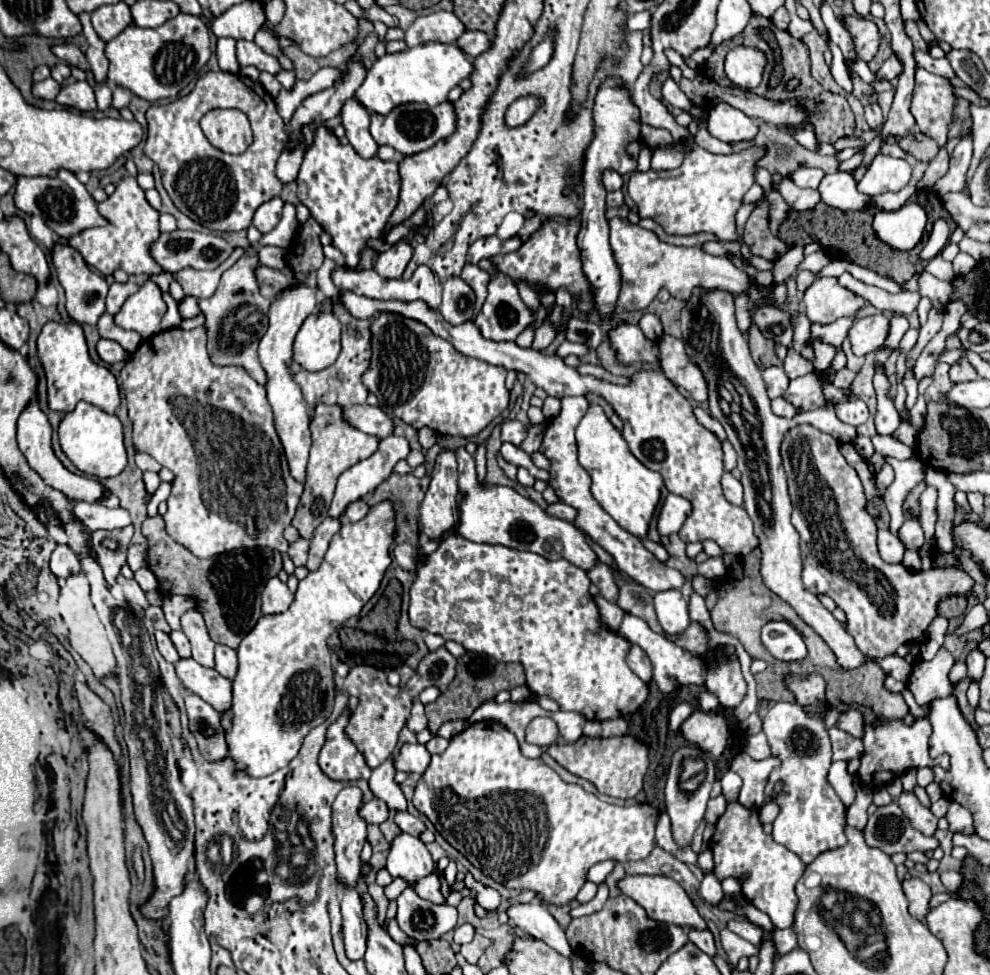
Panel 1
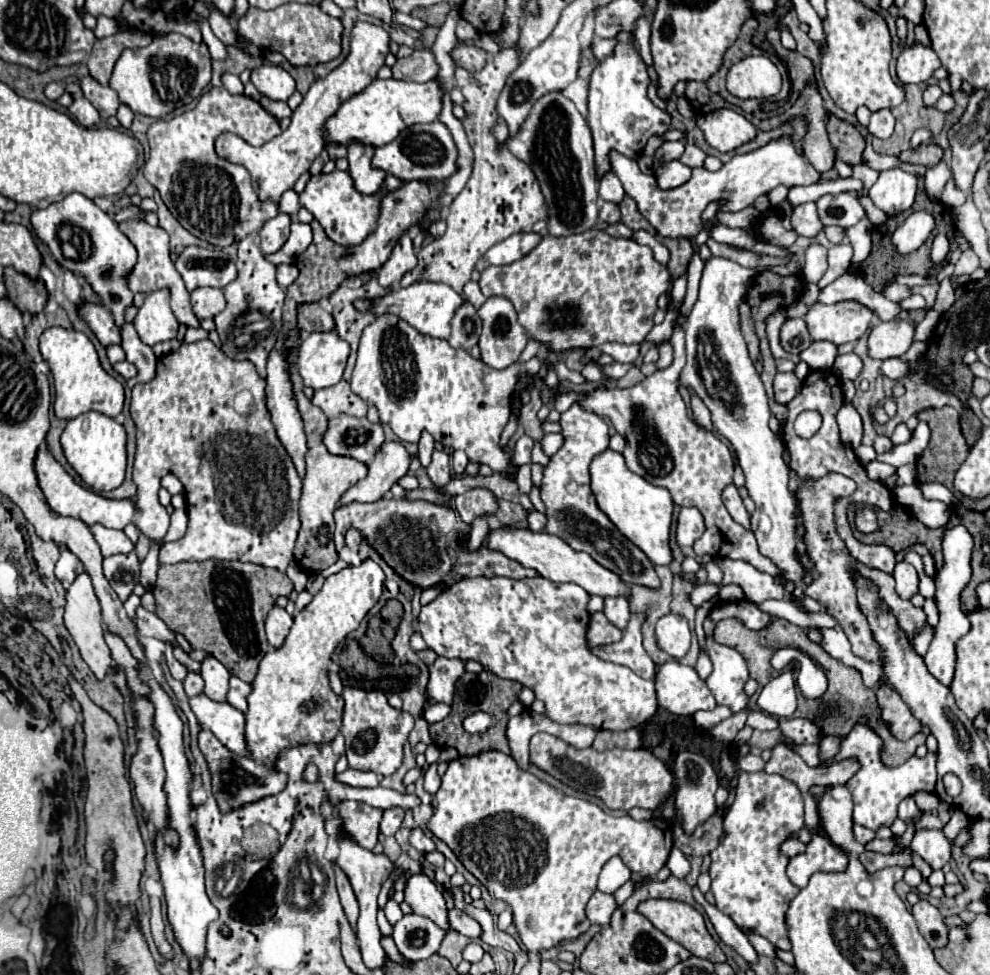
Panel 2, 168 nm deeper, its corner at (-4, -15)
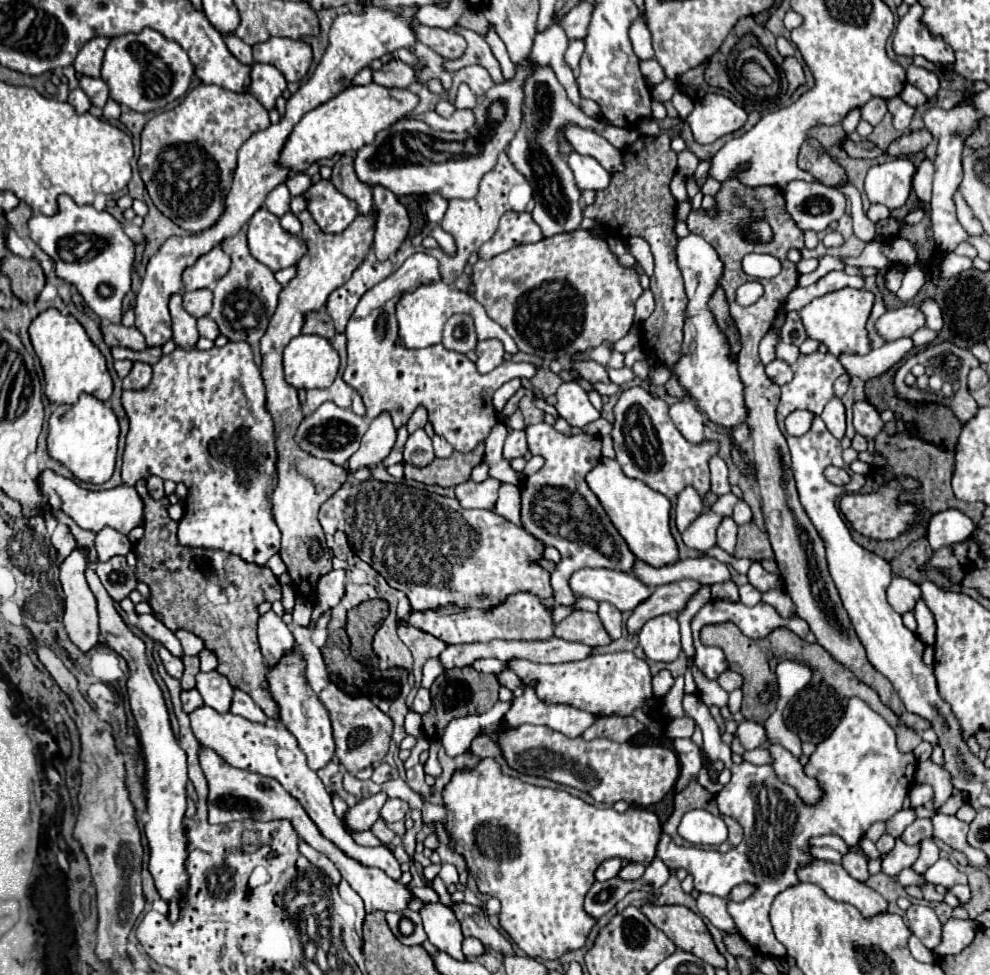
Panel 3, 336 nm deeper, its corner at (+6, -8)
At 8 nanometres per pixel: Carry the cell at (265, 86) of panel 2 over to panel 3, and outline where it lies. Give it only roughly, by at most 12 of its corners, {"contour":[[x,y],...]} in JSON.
{"contour":[[272,64],[250,66],[250,94],[272,110],[286,80]]}

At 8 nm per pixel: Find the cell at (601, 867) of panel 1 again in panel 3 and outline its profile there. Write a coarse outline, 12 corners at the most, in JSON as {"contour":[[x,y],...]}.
{"contour":[[608,858],[596,868],[596,880],[604,882],[622,868],[620,858]]}

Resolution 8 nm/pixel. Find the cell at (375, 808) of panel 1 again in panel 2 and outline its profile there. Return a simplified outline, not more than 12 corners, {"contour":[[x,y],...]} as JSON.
{"contour":[[402,807],[386,809],[380,831],[394,835],[404,821]]}

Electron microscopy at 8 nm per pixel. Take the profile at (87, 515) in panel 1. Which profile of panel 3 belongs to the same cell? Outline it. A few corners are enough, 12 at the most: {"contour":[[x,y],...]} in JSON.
{"contour":[[102,528],[96,532],[100,560],[132,550],[124,534]]}

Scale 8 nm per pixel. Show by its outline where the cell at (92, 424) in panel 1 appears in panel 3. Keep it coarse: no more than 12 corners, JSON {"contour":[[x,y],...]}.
{"contour":[[82,394],[56,406],[48,452],[78,480],[116,464],[118,418]]}

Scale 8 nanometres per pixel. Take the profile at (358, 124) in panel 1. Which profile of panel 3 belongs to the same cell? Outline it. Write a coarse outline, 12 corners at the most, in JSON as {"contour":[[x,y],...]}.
{"contour":[[342,154],[332,168],[332,184],[358,202],[372,210],[372,188],[360,184],[354,156]]}

